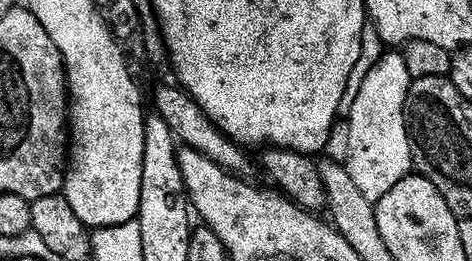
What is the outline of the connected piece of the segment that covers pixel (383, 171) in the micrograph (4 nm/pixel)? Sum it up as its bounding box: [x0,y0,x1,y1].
[345,50,413,204]

